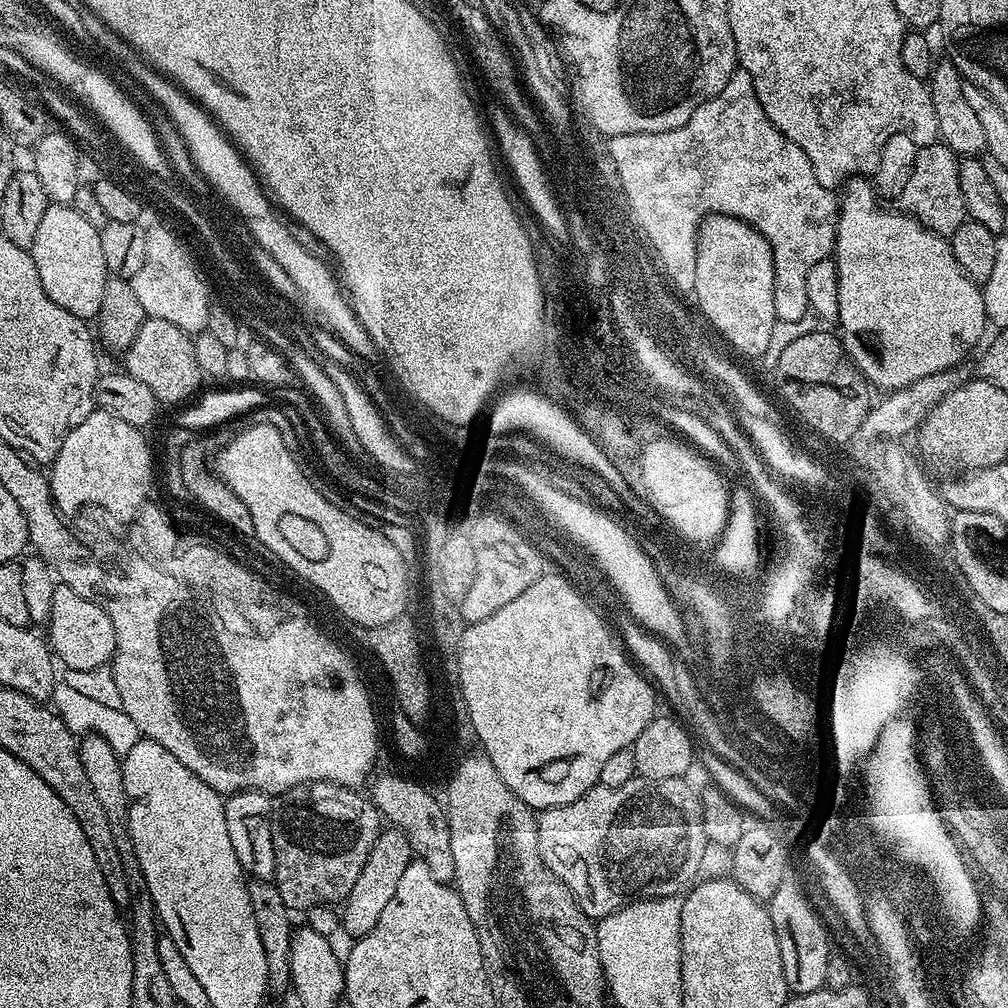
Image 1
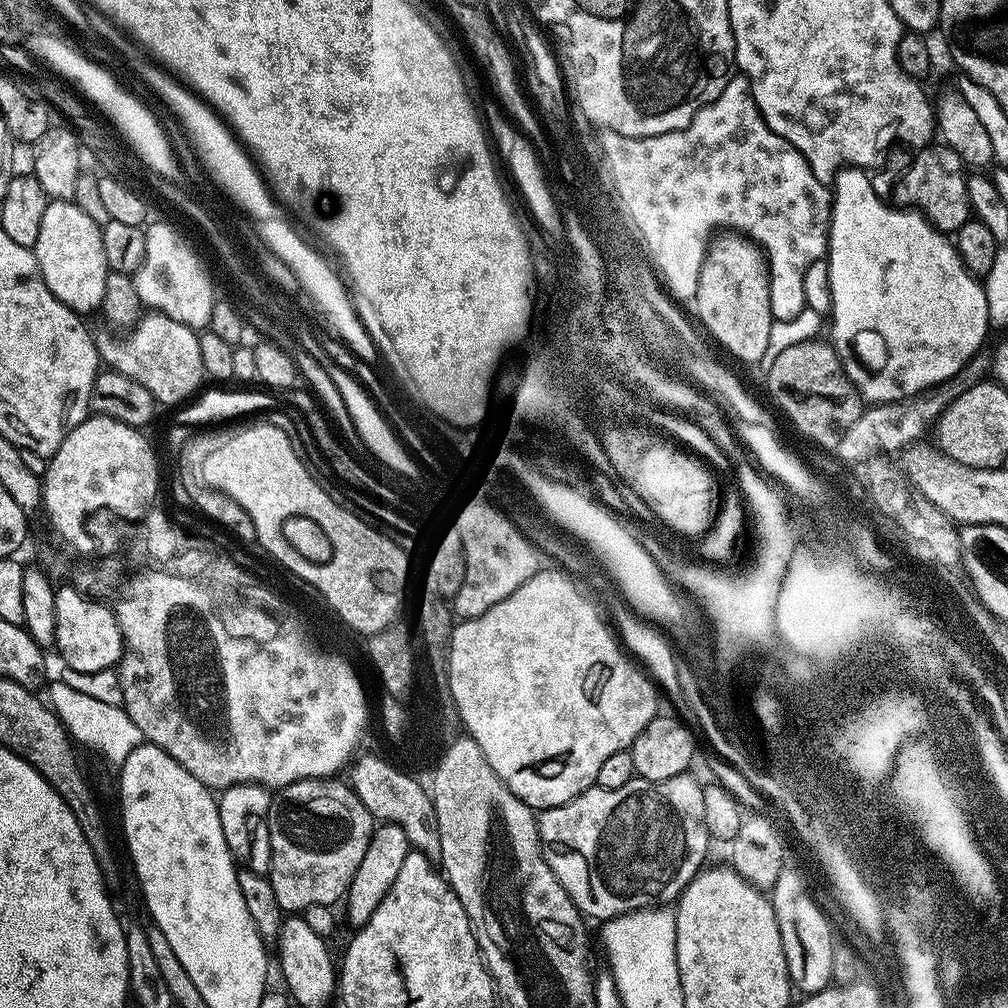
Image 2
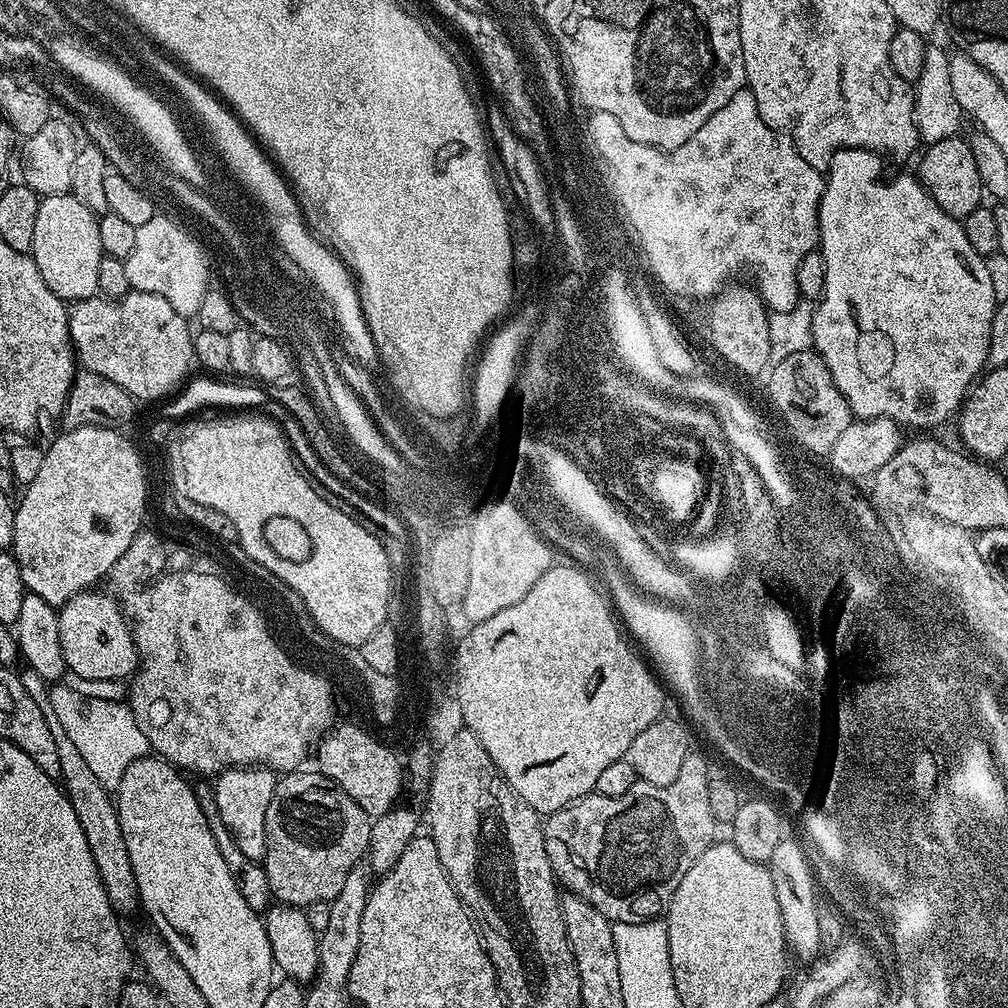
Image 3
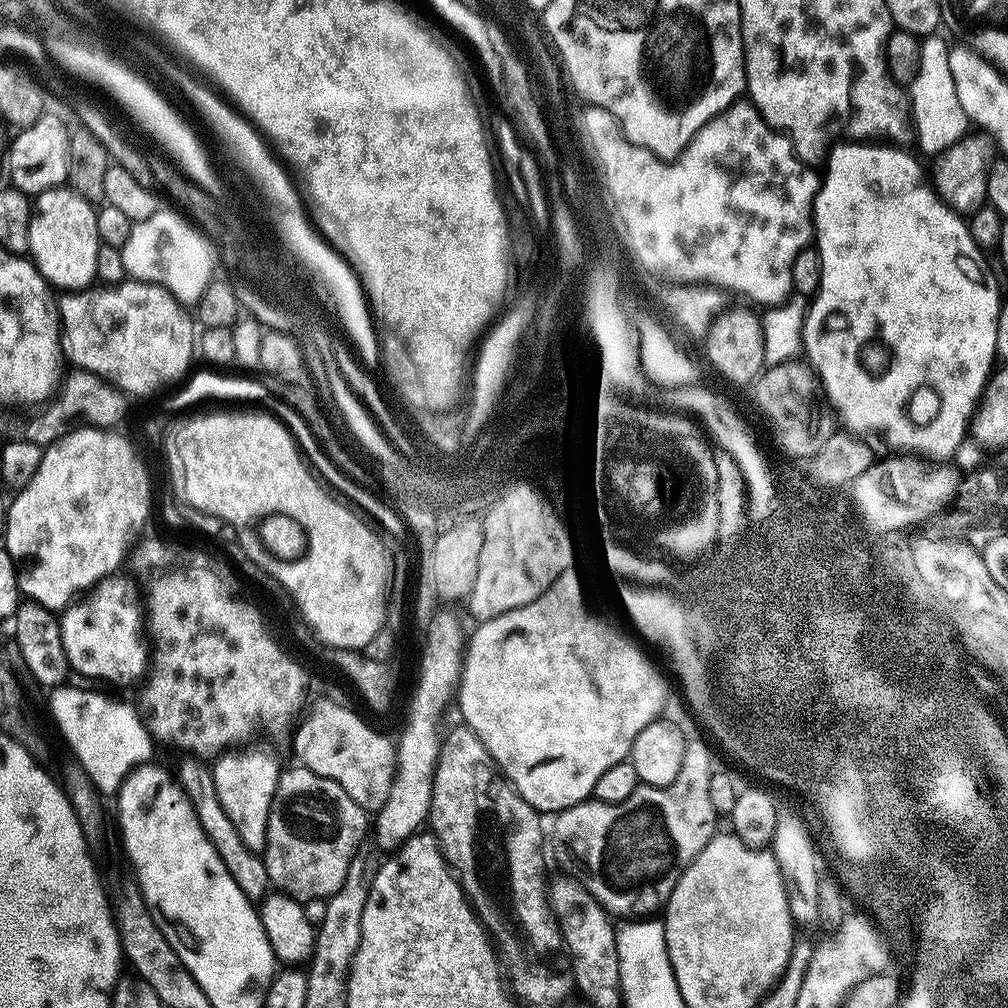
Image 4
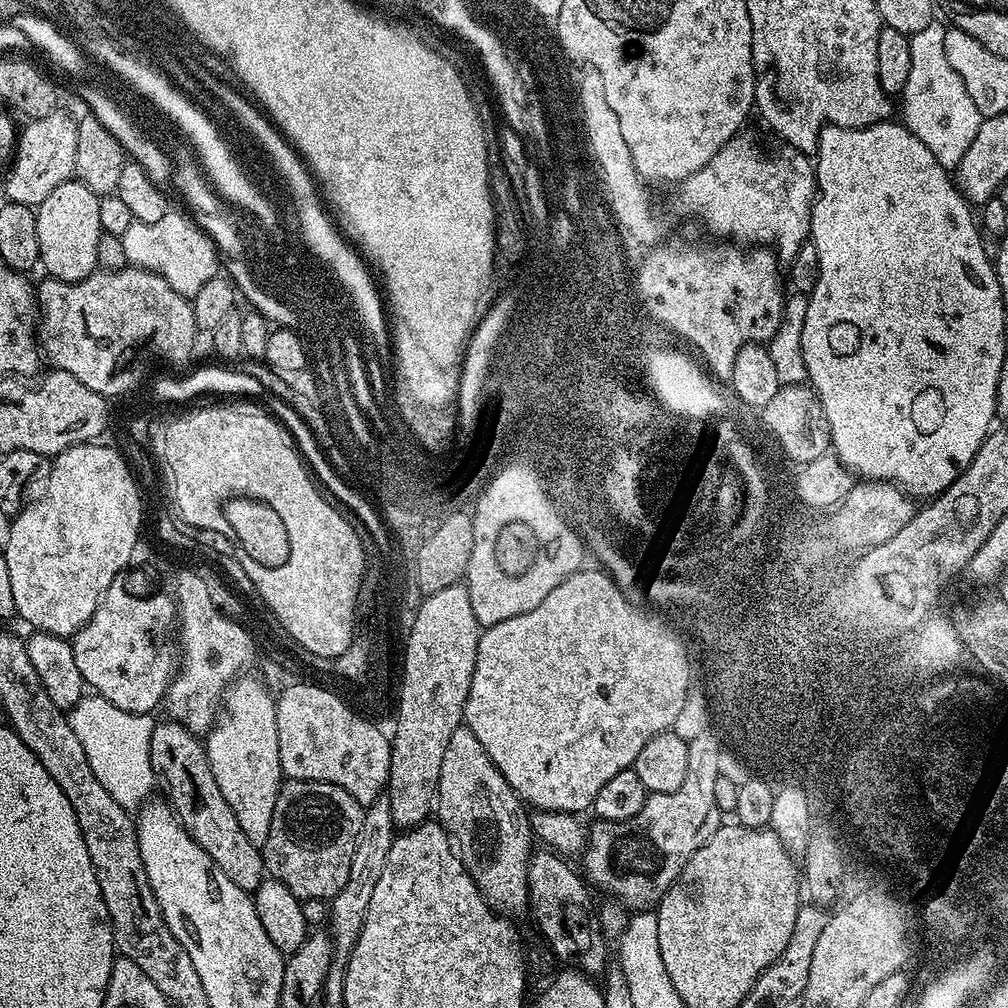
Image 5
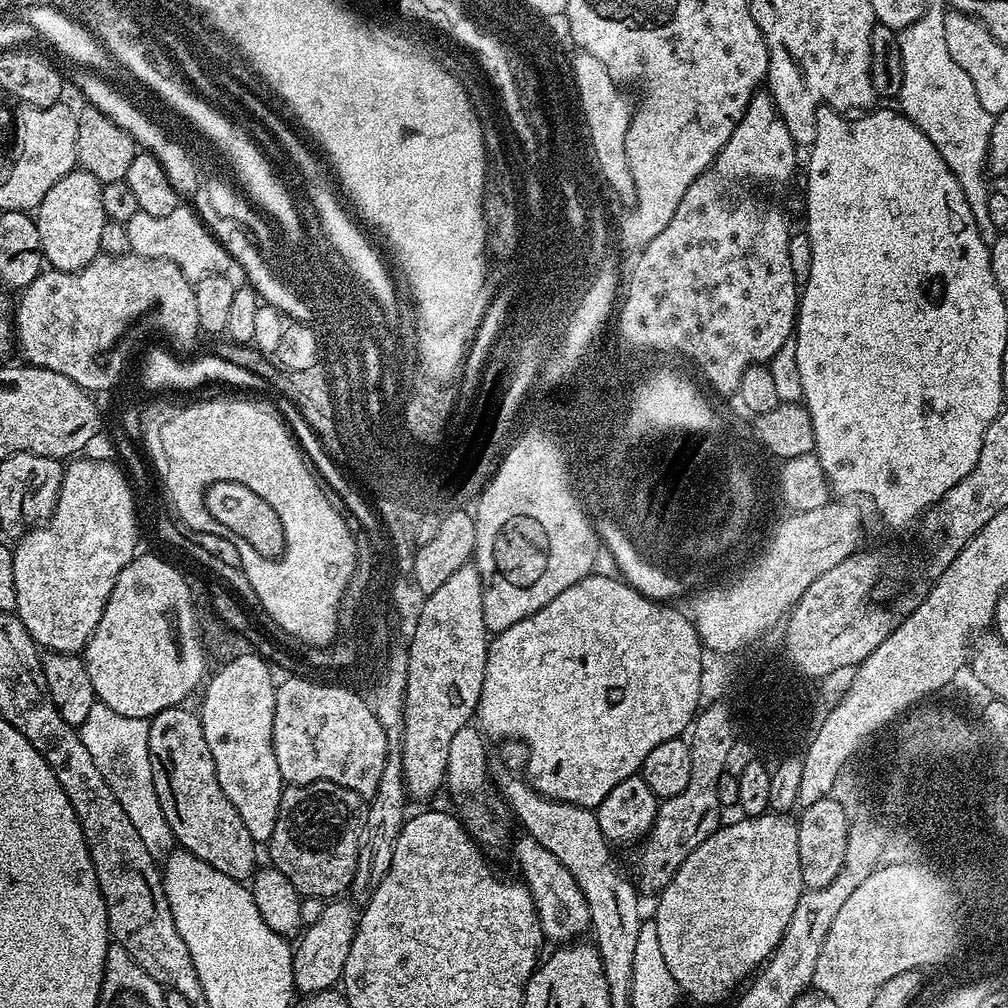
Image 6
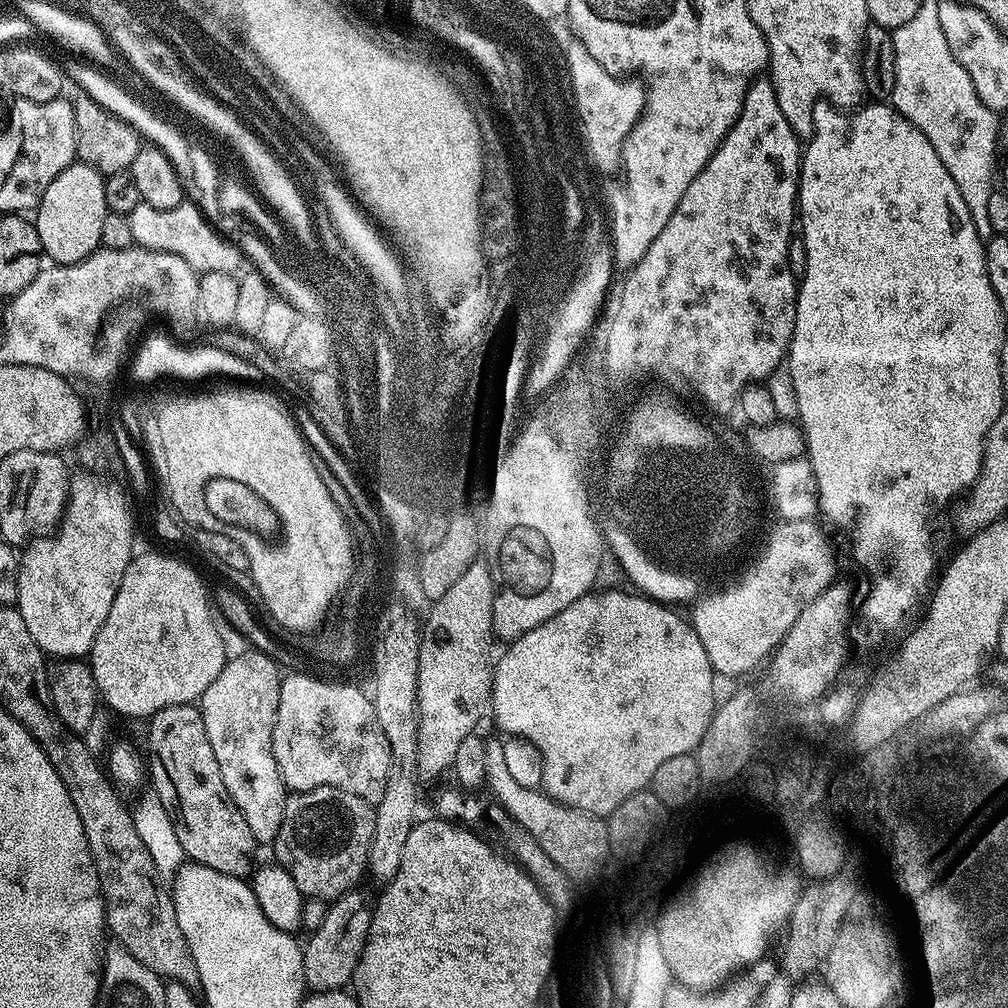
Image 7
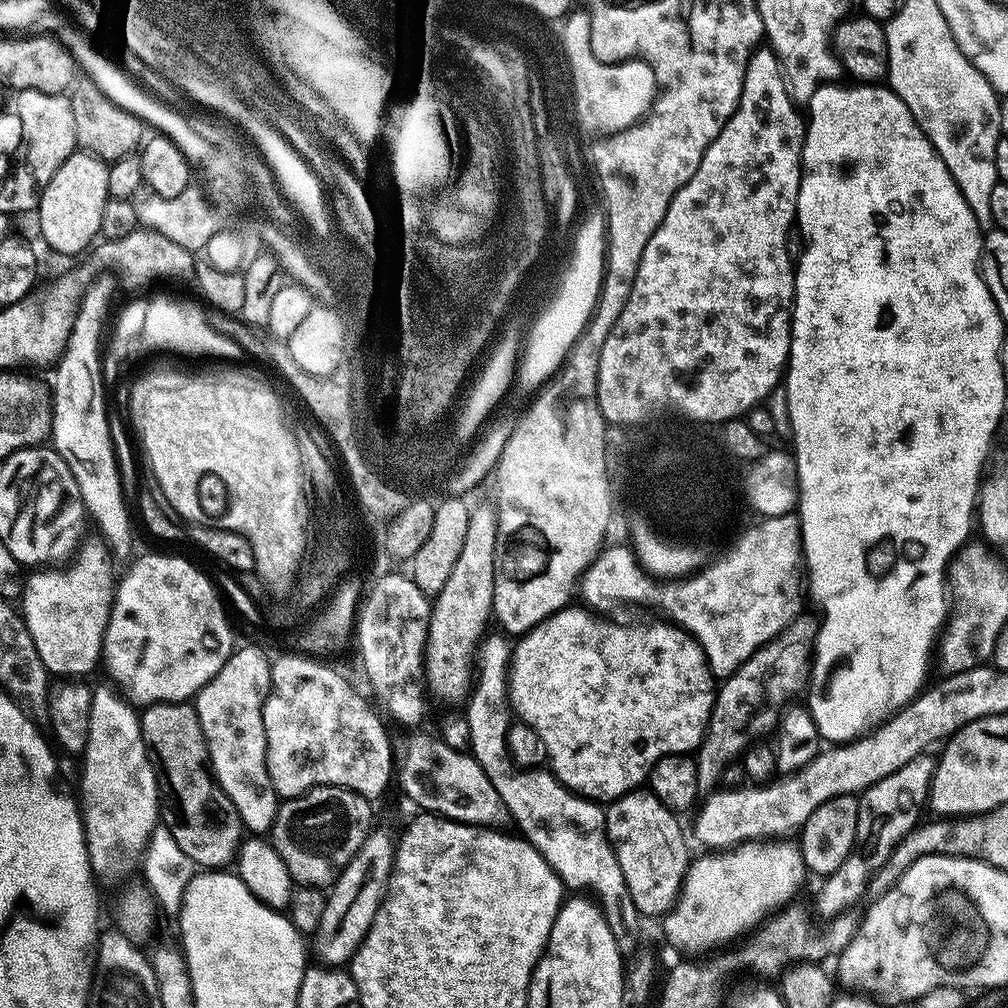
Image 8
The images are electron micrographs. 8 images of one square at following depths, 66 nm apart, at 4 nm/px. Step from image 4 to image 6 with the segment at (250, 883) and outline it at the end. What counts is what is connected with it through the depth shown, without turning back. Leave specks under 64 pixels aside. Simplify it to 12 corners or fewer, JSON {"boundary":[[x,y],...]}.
{"boundary":[[199,715],[148,721],[175,843],[251,881],[258,845],[218,782]]}

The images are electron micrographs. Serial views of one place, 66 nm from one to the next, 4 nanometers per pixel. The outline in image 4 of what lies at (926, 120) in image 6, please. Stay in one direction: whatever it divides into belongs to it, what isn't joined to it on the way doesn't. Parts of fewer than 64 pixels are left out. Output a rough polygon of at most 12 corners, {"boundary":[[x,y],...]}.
{"boundary":[[923,37],[910,124],[939,157],[970,132],[949,41]]}

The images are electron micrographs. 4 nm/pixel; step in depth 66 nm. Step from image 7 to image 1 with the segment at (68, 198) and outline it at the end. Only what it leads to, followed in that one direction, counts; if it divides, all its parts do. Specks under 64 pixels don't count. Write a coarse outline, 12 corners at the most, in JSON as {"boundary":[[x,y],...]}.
{"boundary":[[52,204],[30,251],[51,300],[85,322],[110,277],[99,228]]}

